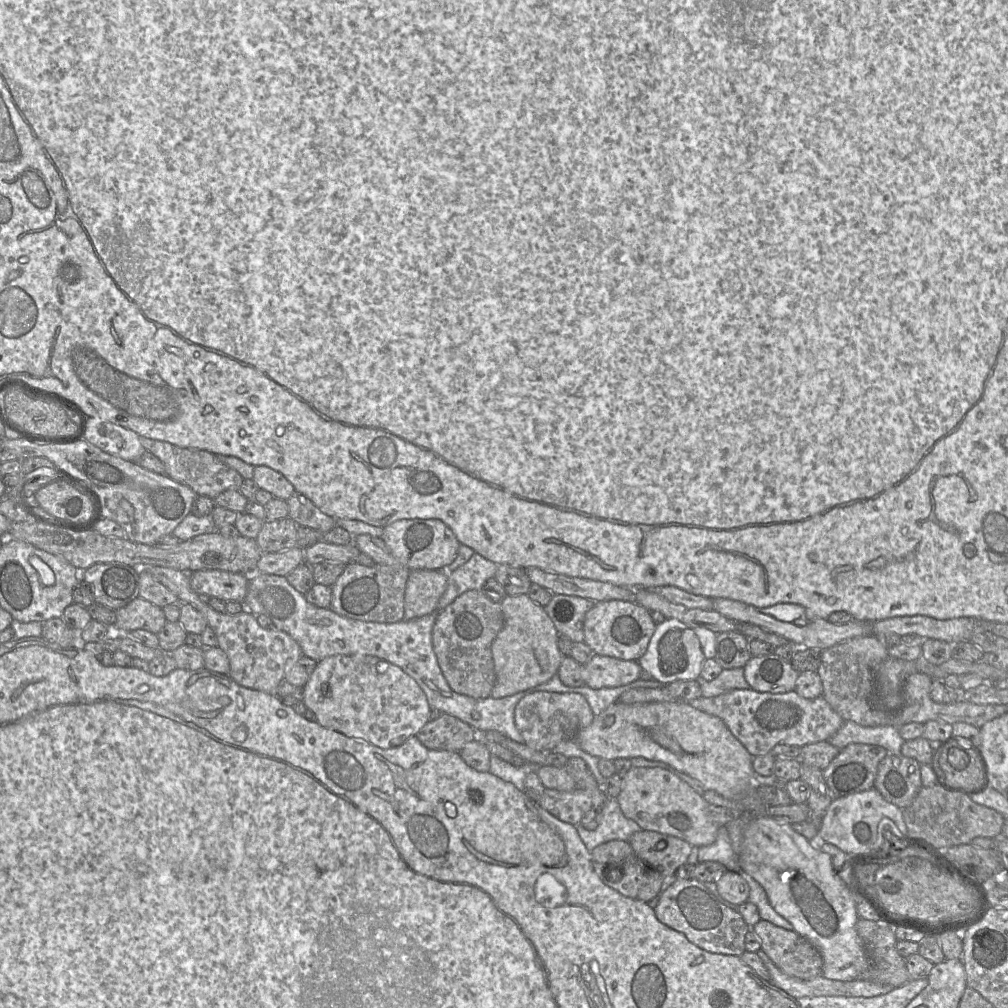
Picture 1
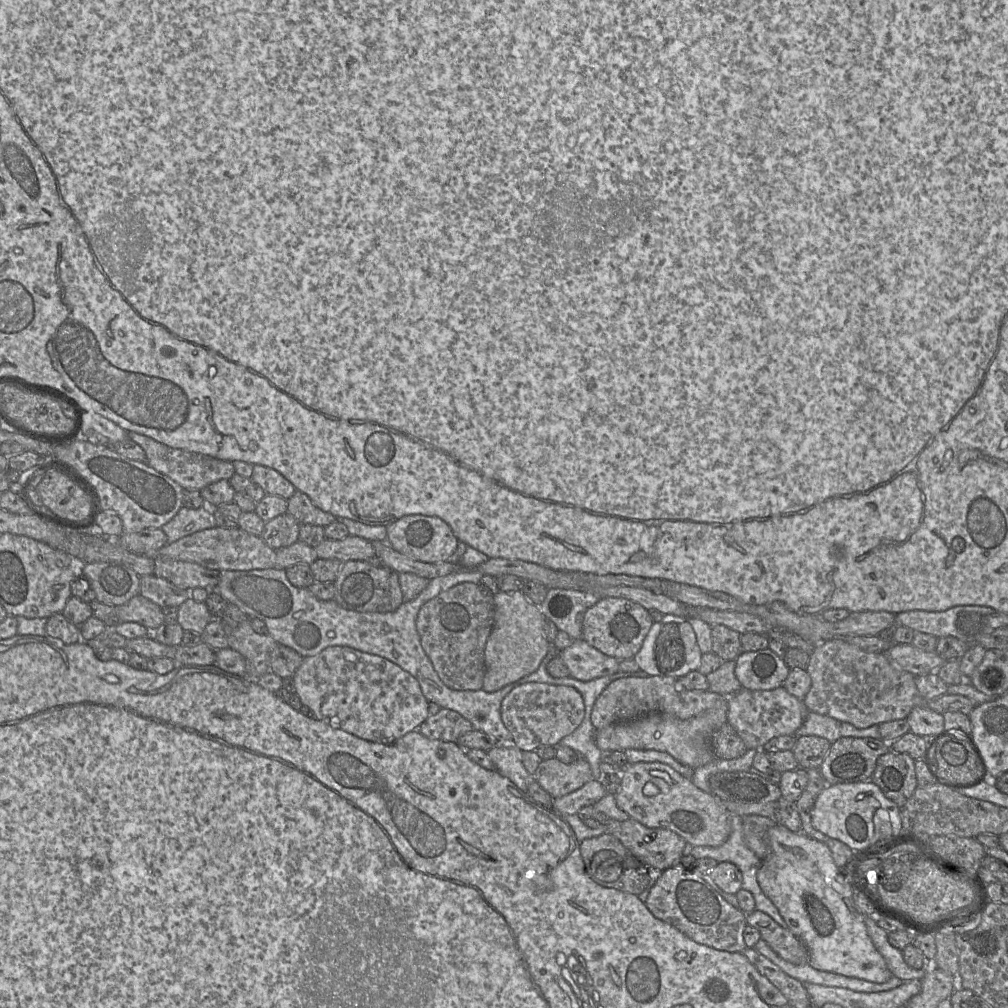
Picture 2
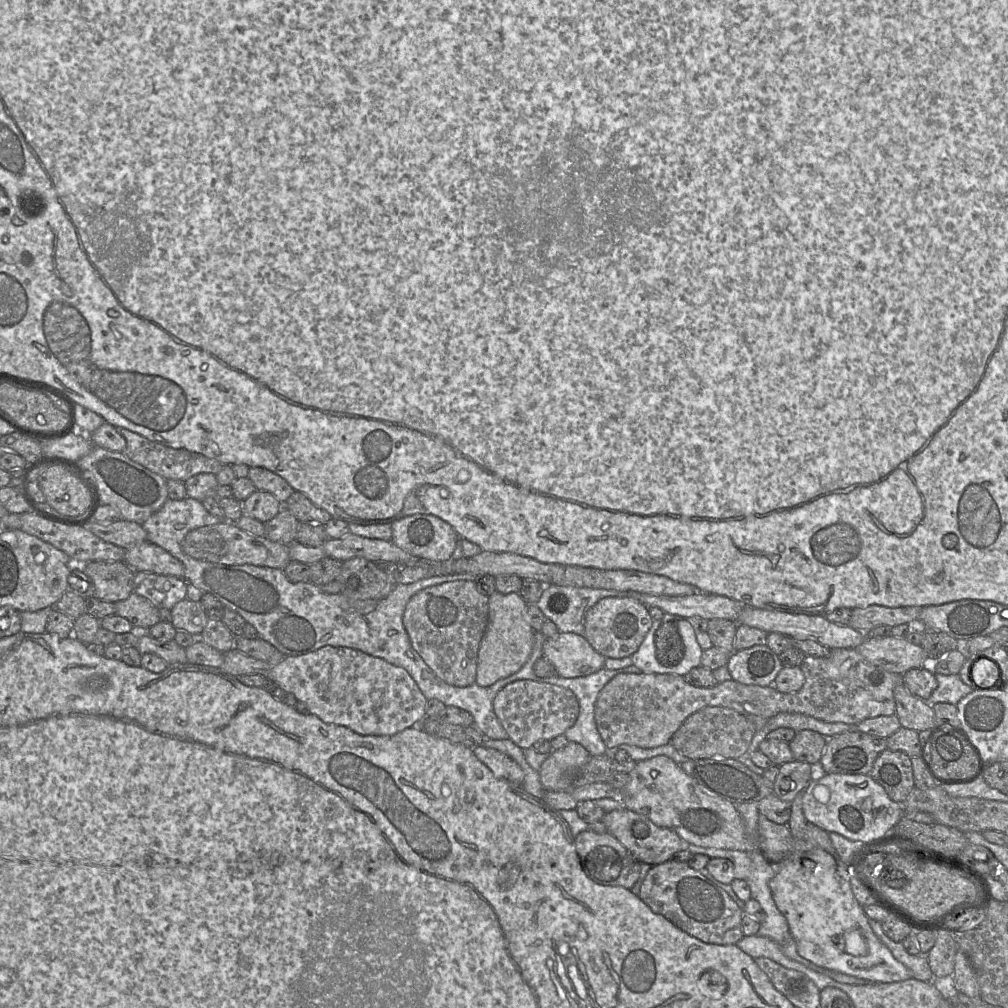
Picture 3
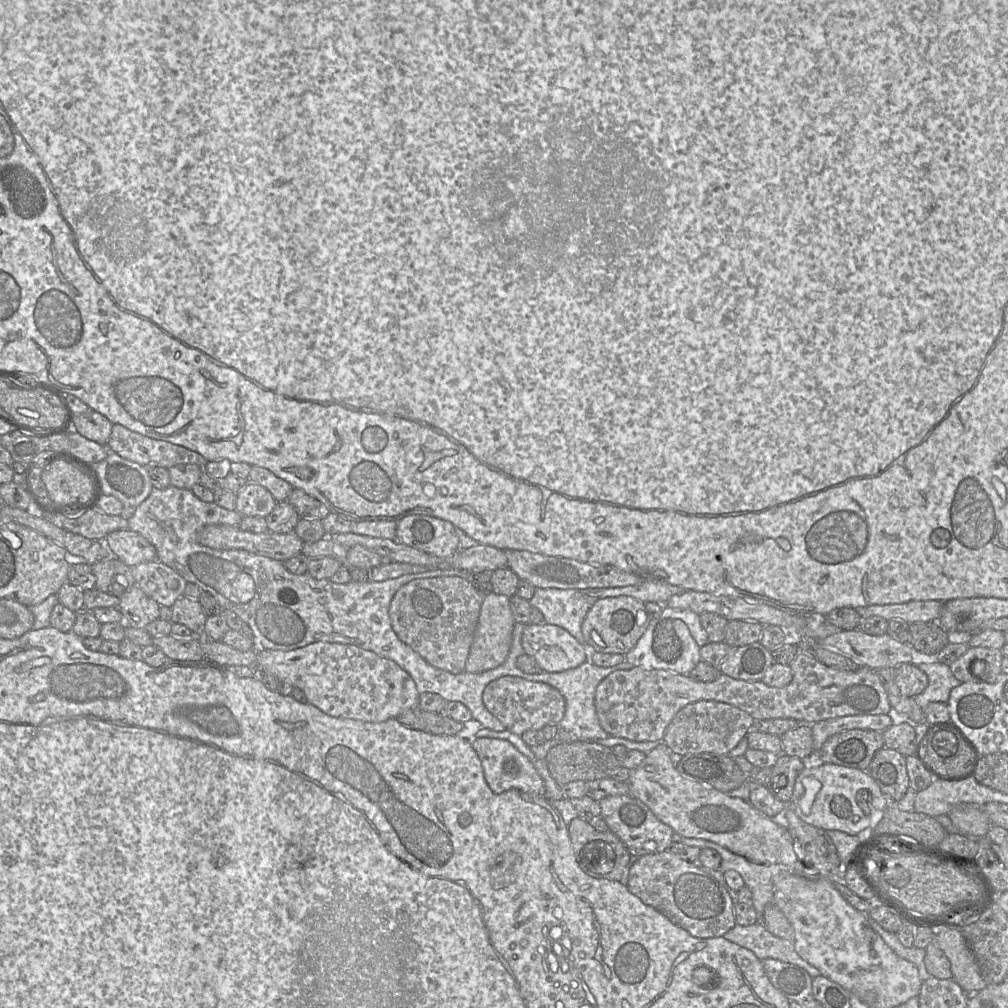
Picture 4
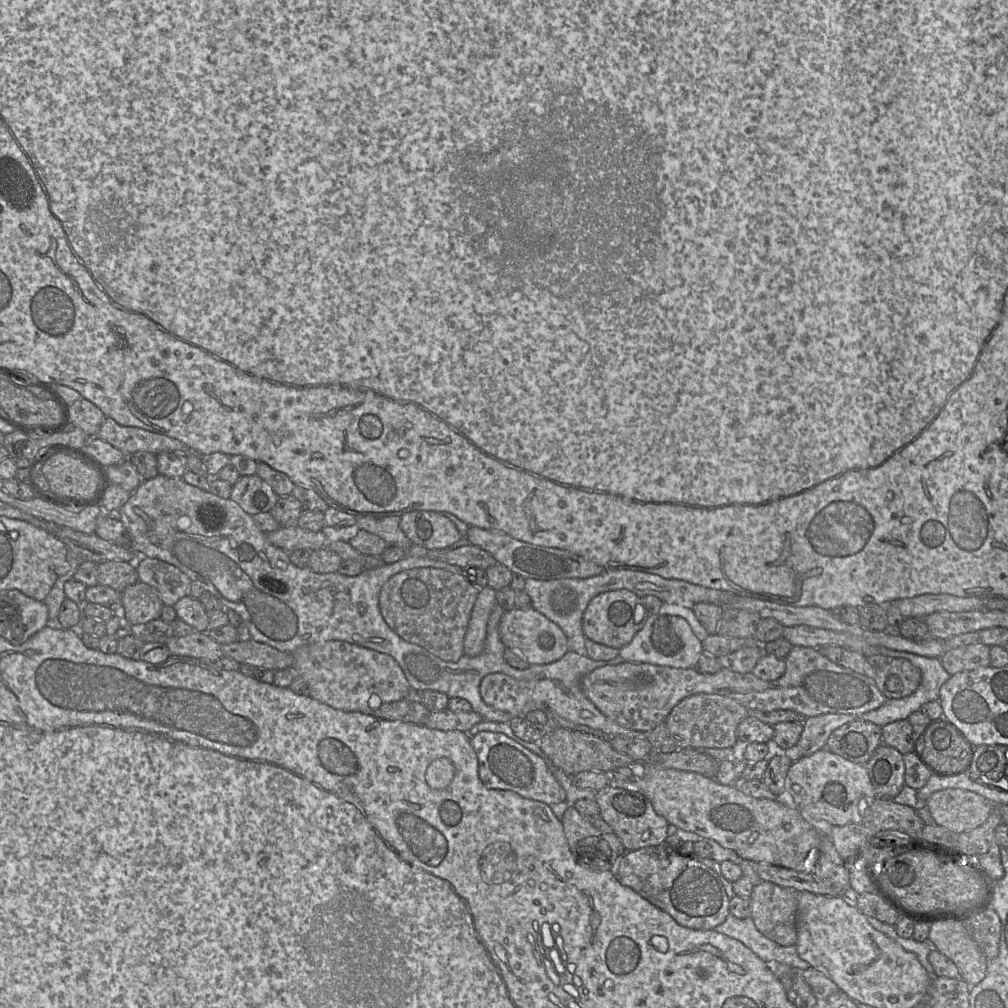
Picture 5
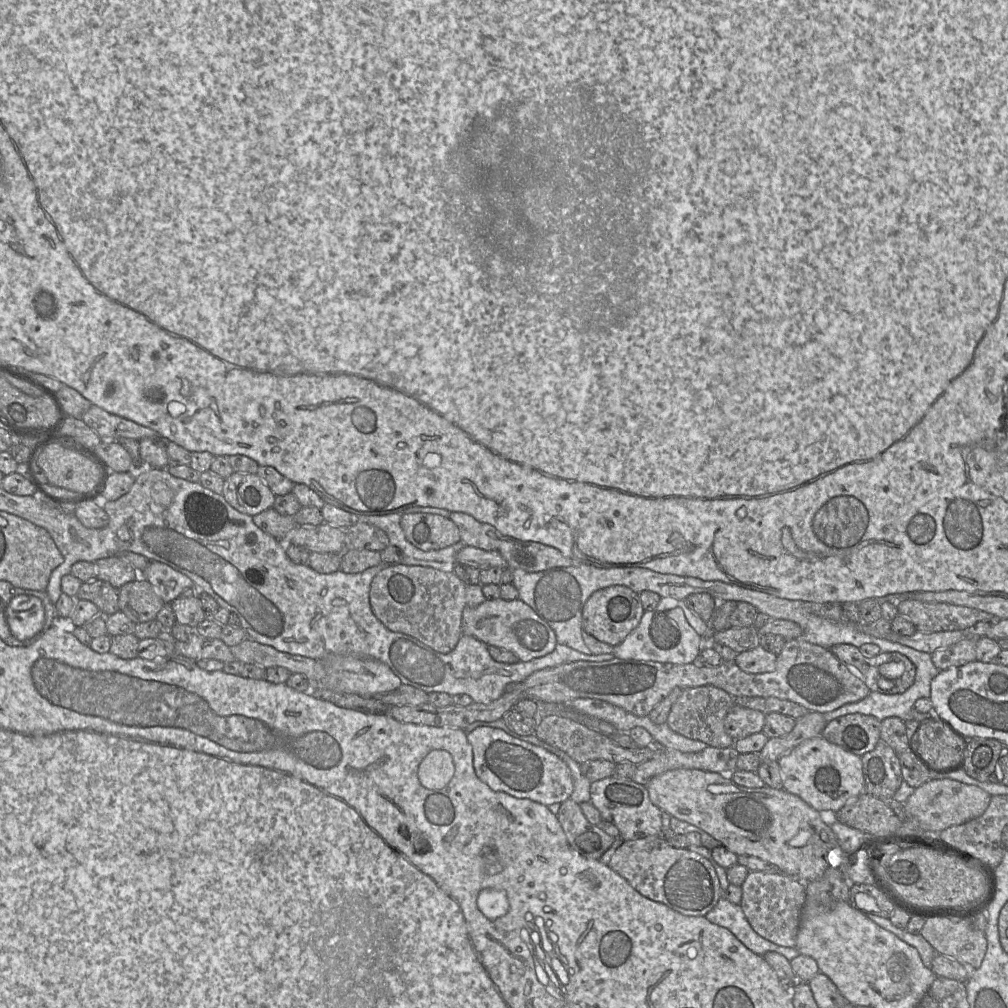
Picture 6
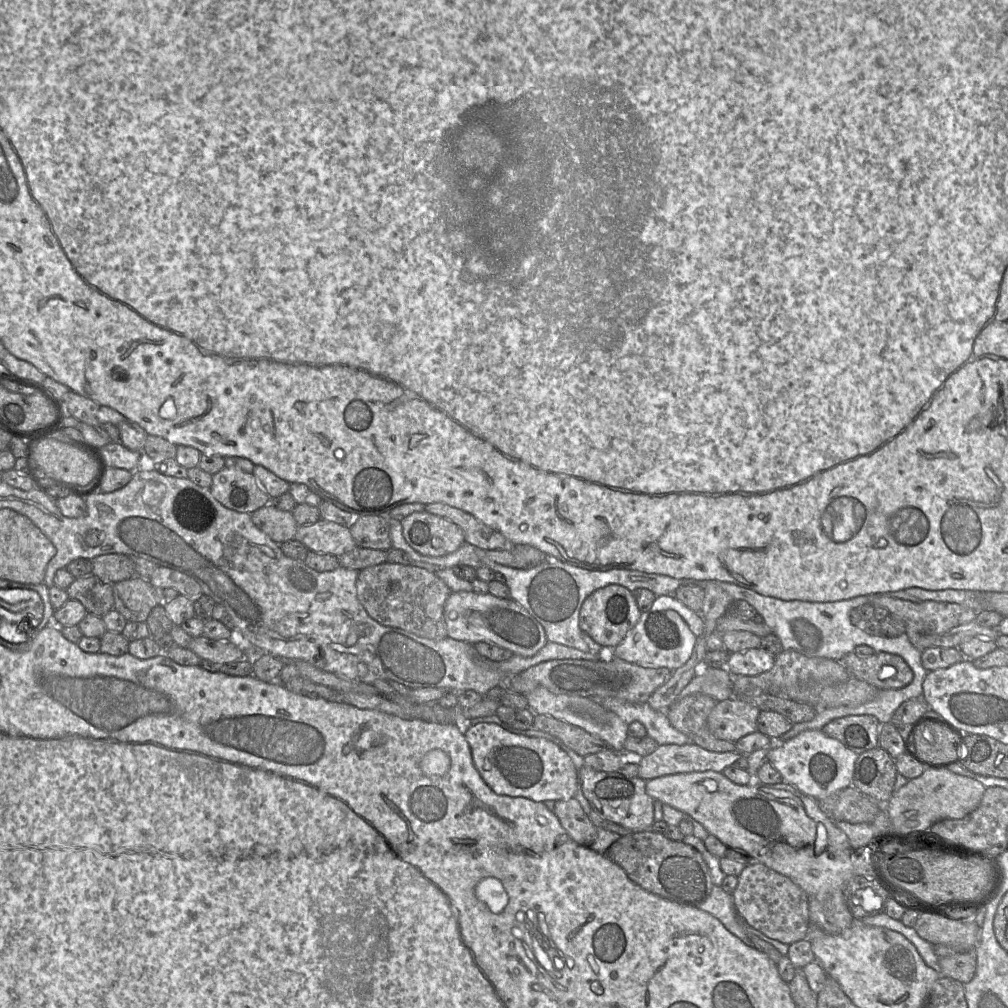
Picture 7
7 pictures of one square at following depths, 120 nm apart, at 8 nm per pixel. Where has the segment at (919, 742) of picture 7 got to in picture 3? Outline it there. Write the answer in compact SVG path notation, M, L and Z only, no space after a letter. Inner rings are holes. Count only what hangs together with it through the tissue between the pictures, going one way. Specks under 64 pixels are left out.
M935 727L923 749L923 756L933 772L946 781L975 777L984 765L976 747L961 728Z

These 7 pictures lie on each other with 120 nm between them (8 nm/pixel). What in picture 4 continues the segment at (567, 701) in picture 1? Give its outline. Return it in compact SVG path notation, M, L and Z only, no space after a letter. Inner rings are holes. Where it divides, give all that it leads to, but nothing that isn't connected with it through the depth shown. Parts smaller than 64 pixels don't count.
M503 676L490 682L483 691L482 701L507 730L518 736L527 730L542 730L548 725L558 725L566 709L565 698L556 688L516 676Z

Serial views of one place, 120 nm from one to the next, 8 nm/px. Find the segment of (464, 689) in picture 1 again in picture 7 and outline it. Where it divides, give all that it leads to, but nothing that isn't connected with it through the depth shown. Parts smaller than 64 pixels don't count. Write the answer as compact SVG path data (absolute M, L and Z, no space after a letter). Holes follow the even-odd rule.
M385 562L360 570L356 587L359 602L379 624L427 639L448 637L444 606L451 590L436 574L411 565Z

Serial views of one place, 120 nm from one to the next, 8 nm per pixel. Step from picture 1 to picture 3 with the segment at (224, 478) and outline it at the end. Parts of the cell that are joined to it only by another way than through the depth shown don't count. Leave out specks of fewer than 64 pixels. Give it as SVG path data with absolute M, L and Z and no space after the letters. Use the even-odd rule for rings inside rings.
M117 428L126 440L124 454L132 461L157 473L166 480L185 482L199 473L217 474L223 464L201 453L184 448L173 448L125 428Z

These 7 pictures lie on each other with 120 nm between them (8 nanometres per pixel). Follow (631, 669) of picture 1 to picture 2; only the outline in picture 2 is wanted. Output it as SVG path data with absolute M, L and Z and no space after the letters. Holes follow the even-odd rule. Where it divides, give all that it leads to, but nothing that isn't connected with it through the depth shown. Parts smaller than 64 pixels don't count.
M577 639L567 648L559 651L570 676L580 681L590 681L619 672L619 660L608 656L584 639Z

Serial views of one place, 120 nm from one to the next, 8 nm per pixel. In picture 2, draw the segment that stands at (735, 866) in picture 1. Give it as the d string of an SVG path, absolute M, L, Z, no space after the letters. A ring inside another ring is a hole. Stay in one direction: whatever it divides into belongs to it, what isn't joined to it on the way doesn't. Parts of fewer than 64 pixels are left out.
M730 814L730 826L731 826L731 834L729 838L718 847L706 847L706 846L693 846L690 849L690 854L695 859L701 858L712 858L719 862L731 862L737 866L742 875L742 888L752 893L756 909L760 911L765 910L766 913L770 914L769 916L781 927L785 928L783 924L781 924L777 920L777 915L780 915L778 909L772 903L772 901L764 894L762 889L760 888L757 881L757 872L761 866L762 860L758 858L758 856L746 845L744 836L743 836L743 818L739 815Z

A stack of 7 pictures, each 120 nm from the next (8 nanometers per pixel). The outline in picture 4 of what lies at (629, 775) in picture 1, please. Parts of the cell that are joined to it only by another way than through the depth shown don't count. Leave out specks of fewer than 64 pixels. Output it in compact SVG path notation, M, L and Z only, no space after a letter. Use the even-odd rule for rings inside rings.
M661 742L647 753L641 764L631 771L629 784L629 795L647 805L661 822L670 826L681 837L698 838L714 842L756 864L785 866L787 869L792 869L787 872L793 875L819 875L817 870L807 868L799 861L795 851L794 839L783 822L766 816L753 807L749 801L733 797L711 786L686 779L680 774L671 760L670 749L664 742Z

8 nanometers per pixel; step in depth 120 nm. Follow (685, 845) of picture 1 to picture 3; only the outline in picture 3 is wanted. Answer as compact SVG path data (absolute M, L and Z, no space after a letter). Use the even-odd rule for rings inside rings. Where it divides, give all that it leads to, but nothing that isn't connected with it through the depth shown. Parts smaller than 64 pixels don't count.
M625 807L605 812L601 821L605 824L608 833L617 838L639 861L648 865L667 862L681 850L681 838L675 831L656 826L647 816Z

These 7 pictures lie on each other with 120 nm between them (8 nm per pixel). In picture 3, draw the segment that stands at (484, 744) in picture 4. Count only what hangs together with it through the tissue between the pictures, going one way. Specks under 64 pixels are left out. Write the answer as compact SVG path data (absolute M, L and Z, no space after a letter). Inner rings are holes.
M483 745L473 747L472 751L491 770L496 778L505 779L513 784L522 784L524 772L508 755Z

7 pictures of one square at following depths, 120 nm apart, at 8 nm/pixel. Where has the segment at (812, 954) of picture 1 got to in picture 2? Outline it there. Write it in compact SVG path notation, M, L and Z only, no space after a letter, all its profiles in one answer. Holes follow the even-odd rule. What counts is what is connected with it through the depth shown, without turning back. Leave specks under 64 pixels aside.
M755 909L746 914L748 925L756 928L761 938L784 960L805 965L809 962L806 946L788 929L777 924L768 914Z

